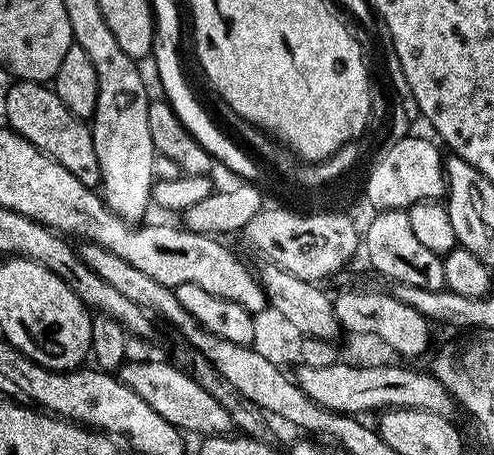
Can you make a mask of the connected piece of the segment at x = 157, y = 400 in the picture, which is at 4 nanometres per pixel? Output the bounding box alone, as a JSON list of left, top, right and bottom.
[118,359,233,437]

